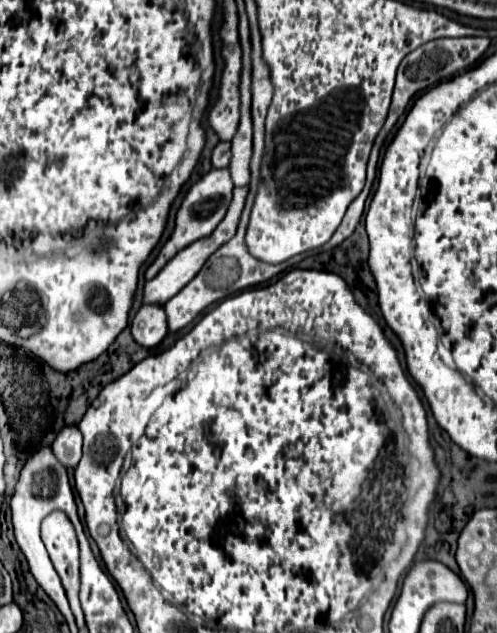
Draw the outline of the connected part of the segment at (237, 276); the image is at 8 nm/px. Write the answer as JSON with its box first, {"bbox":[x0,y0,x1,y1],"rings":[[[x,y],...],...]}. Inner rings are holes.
{"bbox":[165,213,279,331],"rings":[[[243,213],[241,223],[237,227],[237,233],[231,241],[223,243],[203,265],[203,269],[195,275],[193,281],[189,281],[189,285],[185,285],[175,297],[171,297],[165,303],[165,313],[167,313],[167,325],[169,331],[179,331],[185,325],[189,325],[205,307],[209,307],[211,303],[225,299],[241,289],[259,285],[269,281],[273,275],[279,275],[279,265],[265,265],[261,261],[257,261],[255,257],[249,257],[247,249],[245,249],[245,229],[247,229],[247,213]]]}

